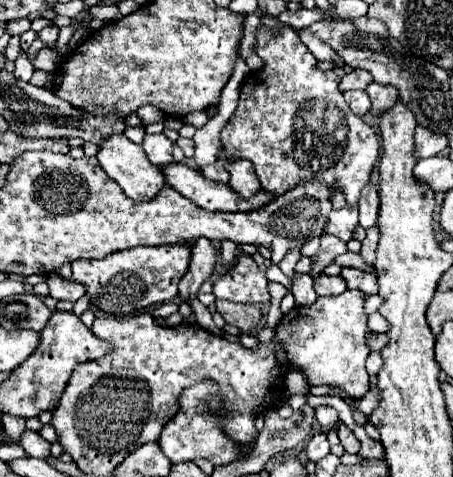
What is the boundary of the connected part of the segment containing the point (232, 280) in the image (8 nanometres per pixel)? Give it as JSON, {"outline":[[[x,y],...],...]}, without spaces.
{"outline":[[[242,254],[234,268],[214,282],[214,296],[218,300],[242,302],[242,304],[268,304],[268,280],[256,266],[252,256]]]}

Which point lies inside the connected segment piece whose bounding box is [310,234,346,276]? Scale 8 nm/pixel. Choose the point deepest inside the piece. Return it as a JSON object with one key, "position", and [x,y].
{"position":[332,246]}

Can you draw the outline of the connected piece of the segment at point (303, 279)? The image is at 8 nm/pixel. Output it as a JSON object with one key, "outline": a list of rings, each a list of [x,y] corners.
{"outline":[[[296,274],[296,276],[294,276],[292,292],[294,292],[294,298],[296,298],[296,308],[314,304],[314,300],[316,300],[318,296],[316,296],[312,284],[314,284],[314,278],[312,278],[310,274]]]}

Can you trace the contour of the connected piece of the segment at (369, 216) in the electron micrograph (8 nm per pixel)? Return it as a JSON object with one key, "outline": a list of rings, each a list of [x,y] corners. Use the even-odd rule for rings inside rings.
{"outline":[[[370,184],[364,192],[362,192],[362,198],[360,198],[360,204],[358,204],[358,210],[360,210],[360,226],[362,228],[372,228],[376,224],[376,216],[378,216],[378,204],[380,204],[380,196],[374,188],[374,184]]]}

